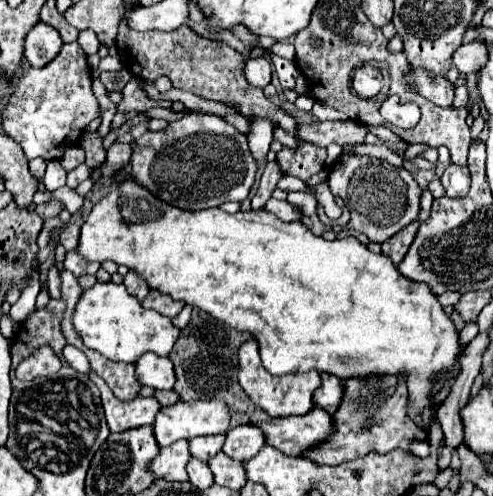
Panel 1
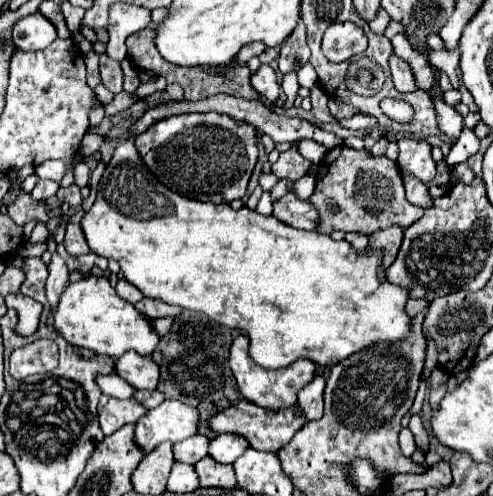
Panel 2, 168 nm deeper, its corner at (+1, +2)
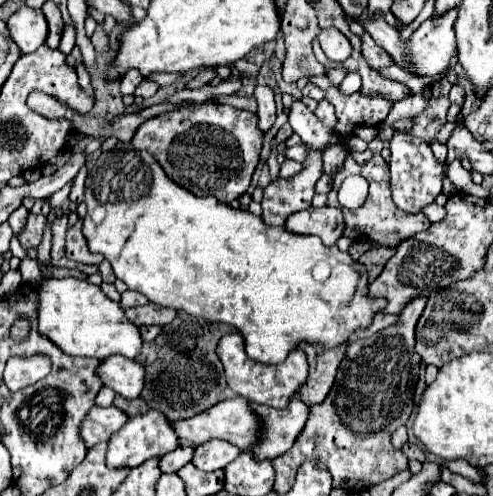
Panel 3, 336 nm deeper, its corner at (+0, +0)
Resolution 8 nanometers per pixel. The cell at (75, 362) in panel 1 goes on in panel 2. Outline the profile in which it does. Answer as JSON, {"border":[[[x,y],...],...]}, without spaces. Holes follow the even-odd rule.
{"border":[[[99,374],[95,378],[95,382],[97,382],[97,386],[101,388],[103,394],[113,396],[113,398],[121,398],[121,400],[131,398],[137,392],[137,390],[133,390],[133,386],[129,386],[129,382],[125,382],[117,374]]]}

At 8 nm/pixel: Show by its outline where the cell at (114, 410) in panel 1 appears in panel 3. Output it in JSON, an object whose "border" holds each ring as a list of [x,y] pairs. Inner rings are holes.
{"border":[[[90,408],[90,412],[84,416],[80,424],[80,434],[86,444],[86,448],[94,448],[94,444],[108,440],[122,424],[128,420],[128,416],[118,408]]]}

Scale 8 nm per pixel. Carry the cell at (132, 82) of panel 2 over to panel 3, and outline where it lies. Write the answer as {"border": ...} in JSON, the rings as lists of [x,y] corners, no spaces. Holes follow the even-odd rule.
{"border":[[[142,80],[142,82],[138,84],[138,88],[136,88],[134,96],[150,98],[150,96],[154,96],[154,94],[156,94],[156,90],[158,90],[158,88],[160,88],[160,86],[158,86],[156,82],[152,82],[152,80]]]}

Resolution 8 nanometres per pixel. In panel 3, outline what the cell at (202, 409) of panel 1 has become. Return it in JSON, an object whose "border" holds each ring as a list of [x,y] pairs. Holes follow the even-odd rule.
{"border":[[[150,410],[142,416],[128,418],[126,424],[118,432],[114,432],[114,436],[110,436],[106,450],[106,464],[108,468],[124,468],[124,466],[134,468],[146,462],[148,458],[160,458],[166,452],[172,452],[174,448],[178,448],[178,438],[170,422],[158,410]]]}

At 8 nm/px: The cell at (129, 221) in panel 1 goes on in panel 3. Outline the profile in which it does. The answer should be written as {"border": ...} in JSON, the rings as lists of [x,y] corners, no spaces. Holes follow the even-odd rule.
{"border":[[[118,142],[116,148],[100,154],[88,172],[84,202],[88,212],[82,232],[88,248],[112,264],[116,278],[124,280],[130,290],[144,294],[152,304],[234,326],[244,336],[246,354],[256,362],[280,364],[300,342],[338,346],[352,338],[356,328],[366,328],[372,316],[386,306],[386,300],[366,296],[368,280],[352,268],[348,252],[340,252],[336,246],[326,248],[318,236],[300,236],[284,228],[270,228],[260,216],[248,210],[234,210],[212,196],[194,196],[174,184],[154,156],[136,150],[132,144]],[[100,208],[104,216],[94,218],[94,212]],[[322,260],[332,264],[332,274],[328,280],[316,282],[312,268]]]}

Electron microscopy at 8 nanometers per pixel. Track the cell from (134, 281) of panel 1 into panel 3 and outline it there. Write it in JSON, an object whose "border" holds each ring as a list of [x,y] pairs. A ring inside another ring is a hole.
{"border":[[[126,290],[122,294],[122,300],[120,300],[120,306],[126,310],[126,308],[132,308],[132,306],[142,306],[142,304],[148,304],[148,298],[134,292],[134,290]]]}

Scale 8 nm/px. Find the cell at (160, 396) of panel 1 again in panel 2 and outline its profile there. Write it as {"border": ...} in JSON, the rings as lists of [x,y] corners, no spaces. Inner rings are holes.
{"border":[[[139,390],[137,394],[133,394],[133,398],[137,398],[145,408],[157,408],[163,400],[165,400],[165,396],[159,392],[159,390],[153,390],[153,392],[147,392],[147,390]]]}

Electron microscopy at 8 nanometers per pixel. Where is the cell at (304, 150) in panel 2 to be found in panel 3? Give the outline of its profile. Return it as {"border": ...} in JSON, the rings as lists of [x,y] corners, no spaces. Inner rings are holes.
{"border":[[[342,144],[326,148],[324,150],[324,172],[328,176],[338,174],[338,168],[342,168],[342,160],[346,158],[346,154],[348,154],[348,150]]]}

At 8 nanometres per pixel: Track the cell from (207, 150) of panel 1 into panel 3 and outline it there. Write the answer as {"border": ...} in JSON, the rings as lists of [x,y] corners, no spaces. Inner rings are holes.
{"border":[[[200,102],[190,104],[190,108],[180,108],[172,112],[164,112],[160,116],[154,116],[138,126],[132,146],[136,150],[146,150],[154,154],[154,158],[162,164],[164,172],[182,188],[190,190],[196,196],[216,196],[220,202],[232,202],[234,198],[240,198],[252,180],[252,174],[260,162],[260,150],[262,150],[262,132],[258,130],[258,118],[256,114],[250,114],[246,110],[238,110],[232,106],[222,106],[216,102]]]}

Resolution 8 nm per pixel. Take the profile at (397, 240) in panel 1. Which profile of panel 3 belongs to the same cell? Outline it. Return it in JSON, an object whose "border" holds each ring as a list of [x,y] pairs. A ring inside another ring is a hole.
{"border":[[[372,246],[370,250],[366,250],[362,256],[360,256],[360,264],[366,266],[368,270],[368,282],[374,282],[376,276],[382,272],[384,264],[392,258],[394,254],[394,248],[386,248],[386,246]]]}

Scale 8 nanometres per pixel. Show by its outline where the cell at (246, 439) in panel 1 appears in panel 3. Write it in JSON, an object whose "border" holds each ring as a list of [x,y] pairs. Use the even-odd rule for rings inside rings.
{"border":[[[208,440],[206,444],[194,448],[192,464],[198,470],[214,472],[214,470],[226,468],[238,454],[240,454],[238,448],[234,448],[234,444],[230,444],[230,442],[224,442],[224,440]]]}

